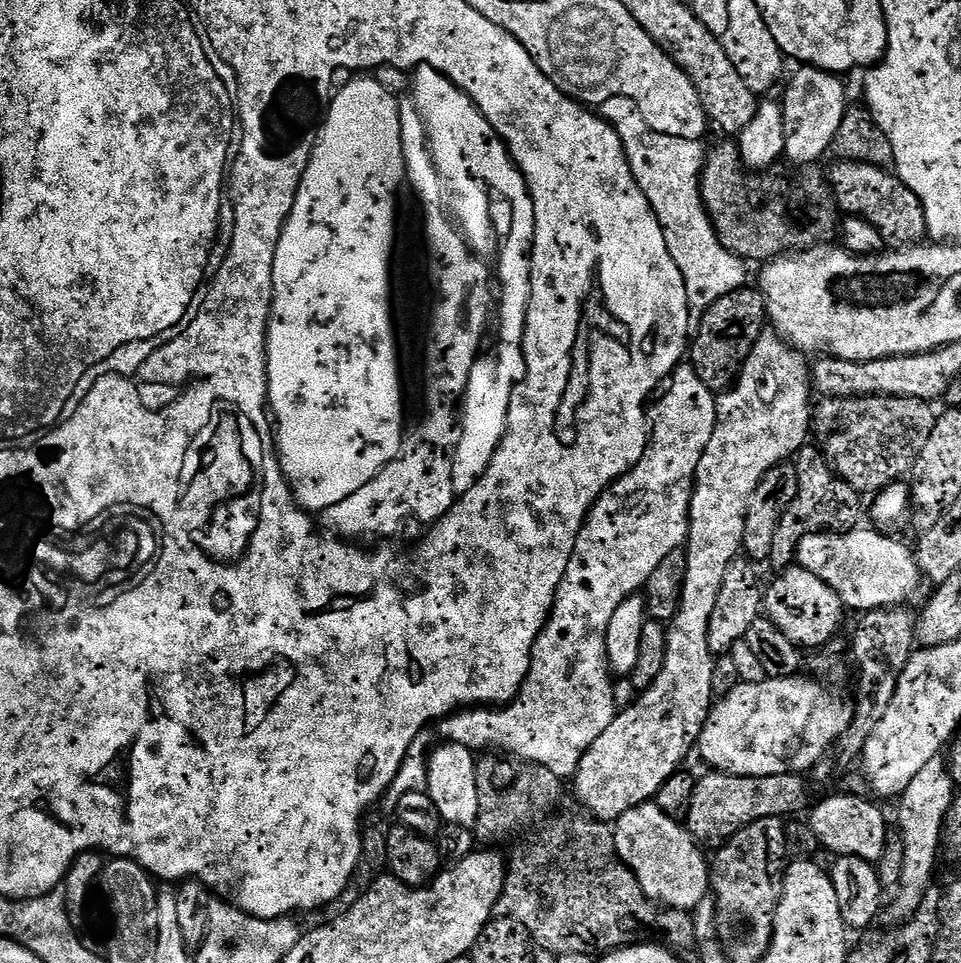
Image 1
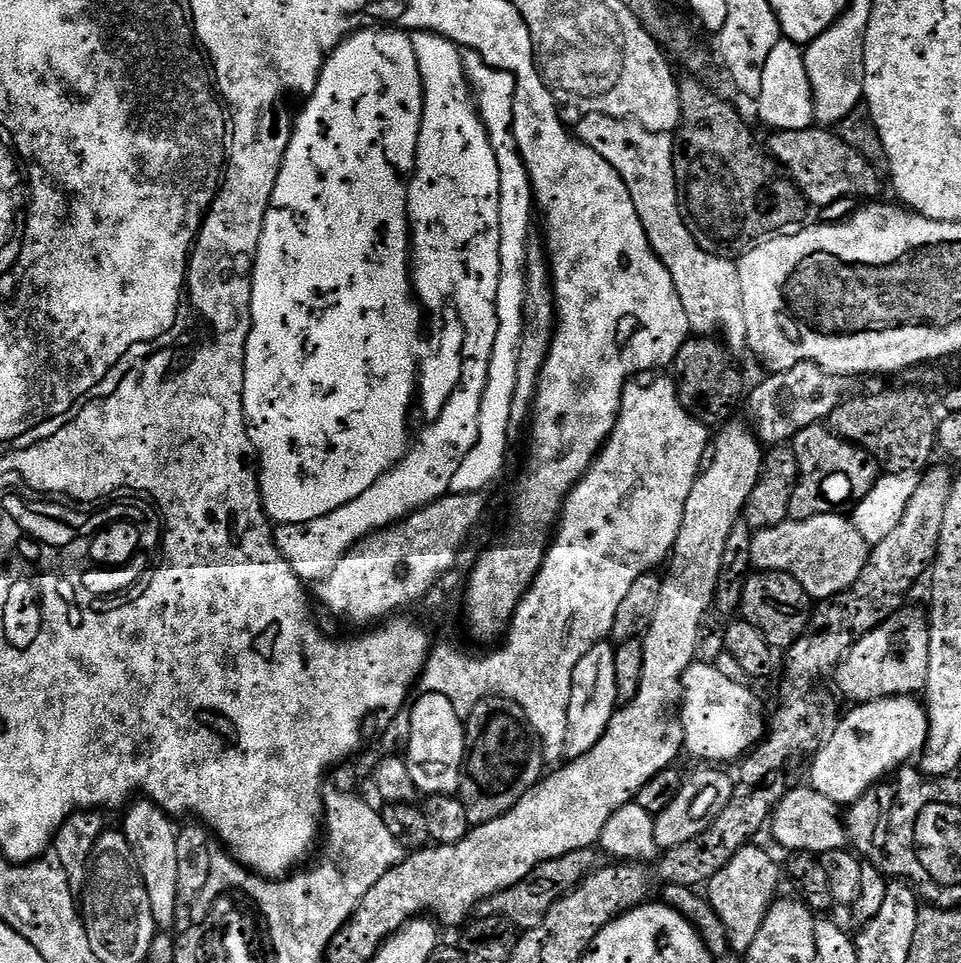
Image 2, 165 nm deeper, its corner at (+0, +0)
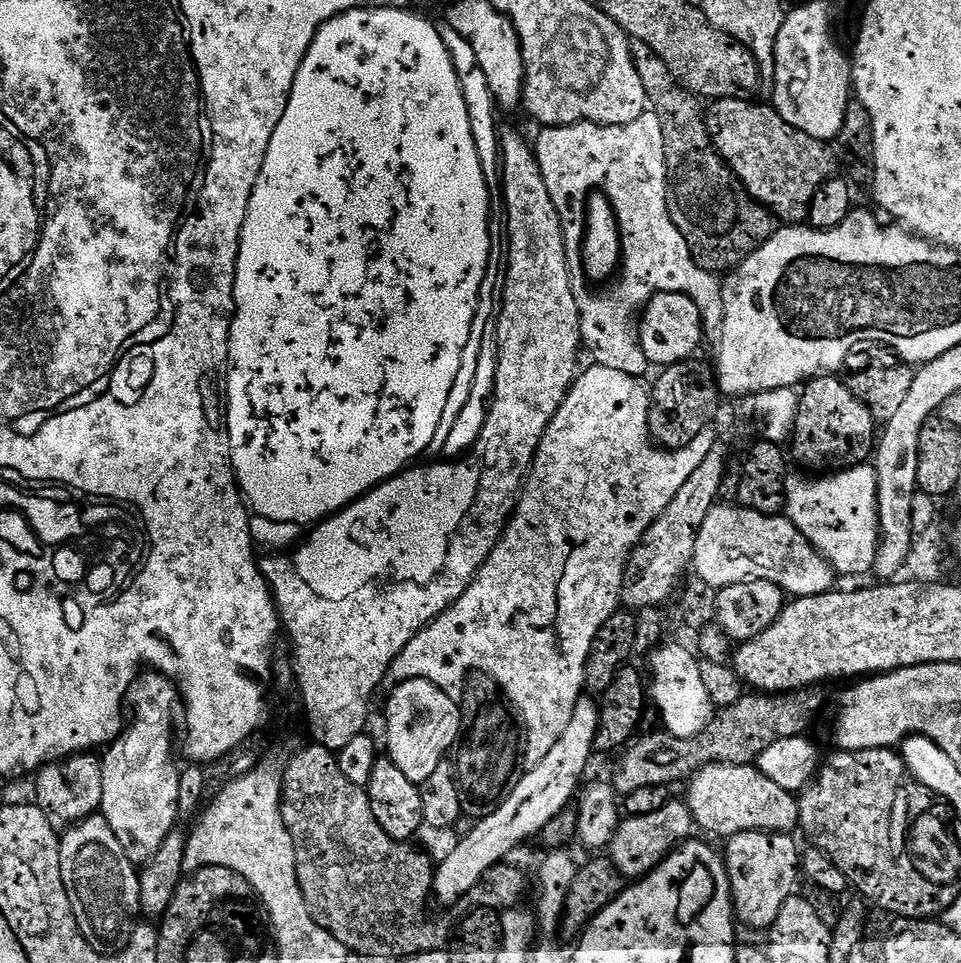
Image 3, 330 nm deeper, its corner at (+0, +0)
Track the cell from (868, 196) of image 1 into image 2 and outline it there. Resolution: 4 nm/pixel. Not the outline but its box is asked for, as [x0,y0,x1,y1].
[766,126,880,210]

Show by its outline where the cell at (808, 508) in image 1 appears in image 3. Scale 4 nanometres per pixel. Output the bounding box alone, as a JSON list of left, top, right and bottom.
[790,374,878,470]

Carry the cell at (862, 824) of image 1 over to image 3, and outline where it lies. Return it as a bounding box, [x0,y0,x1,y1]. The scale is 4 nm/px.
[686,764,800,836]

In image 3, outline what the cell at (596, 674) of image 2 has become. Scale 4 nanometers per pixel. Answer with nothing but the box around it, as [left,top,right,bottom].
[432,695,599,904]

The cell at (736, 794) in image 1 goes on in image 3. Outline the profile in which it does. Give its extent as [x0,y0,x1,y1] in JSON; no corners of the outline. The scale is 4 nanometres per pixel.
[606,798,693,882]

